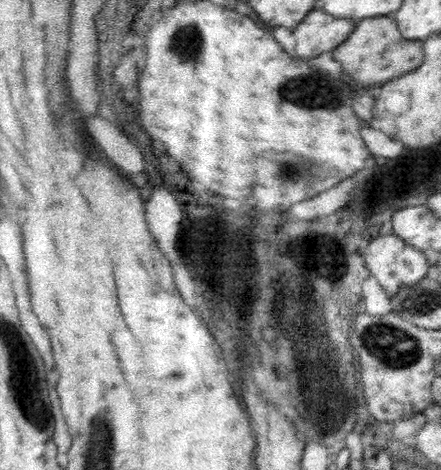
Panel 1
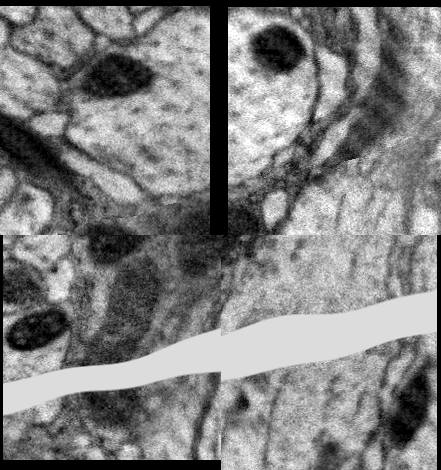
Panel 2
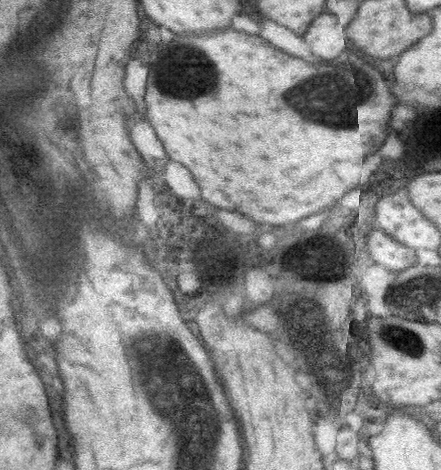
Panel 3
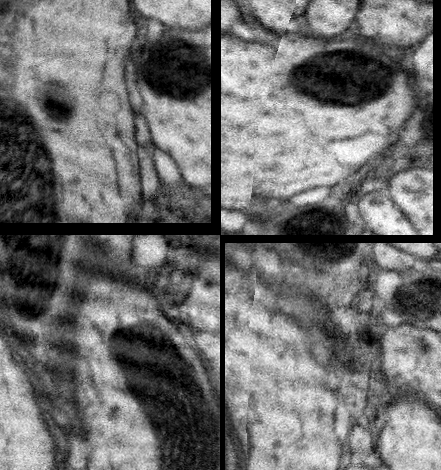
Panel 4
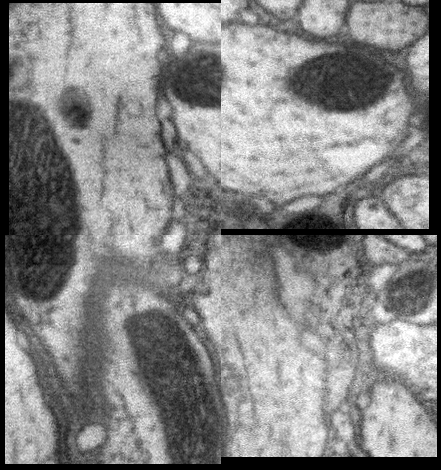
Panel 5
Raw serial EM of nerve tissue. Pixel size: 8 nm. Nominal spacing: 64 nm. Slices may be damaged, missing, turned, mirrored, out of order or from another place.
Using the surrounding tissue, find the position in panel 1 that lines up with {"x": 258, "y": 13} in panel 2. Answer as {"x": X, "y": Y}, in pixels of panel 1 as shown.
{"x": 205, "y": 12}

